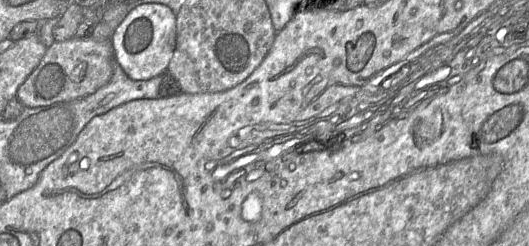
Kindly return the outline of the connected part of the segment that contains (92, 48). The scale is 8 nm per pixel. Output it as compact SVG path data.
M90 37L54 43L35 70L17 90L16 97L26 108L47 106L56 102L85 97L105 86L112 76L113 51L110 40L96 41Z

